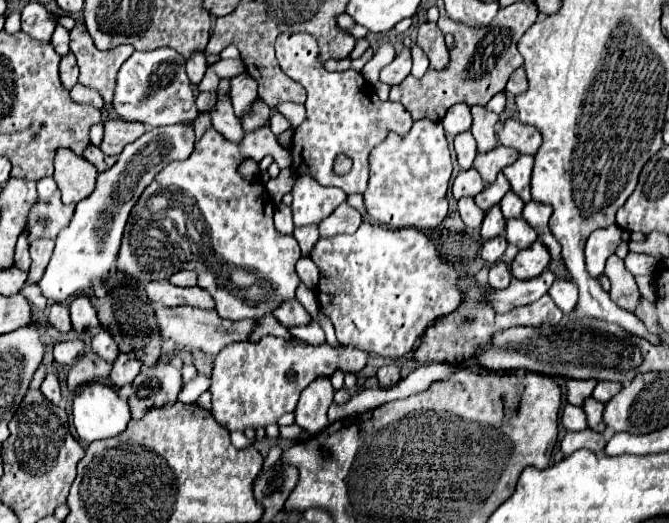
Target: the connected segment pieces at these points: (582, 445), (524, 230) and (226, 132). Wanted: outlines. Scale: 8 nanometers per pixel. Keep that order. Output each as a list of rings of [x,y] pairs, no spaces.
[[[591,429],[569,431],[561,441],[561,451],[565,455],[571,455],[577,449],[589,449],[593,453],[599,453],[605,449],[605,437],[601,433],[591,431]]]
[[[509,219],[505,237],[511,245],[515,245],[519,249],[529,247],[533,241],[537,241],[537,233],[529,227],[529,223],[525,219]]]
[[[221,79],[217,89],[216,105],[209,112],[213,127],[229,141],[241,143],[243,139],[243,129],[241,129],[241,119],[237,119],[233,107],[231,107],[230,85],[228,79]]]

